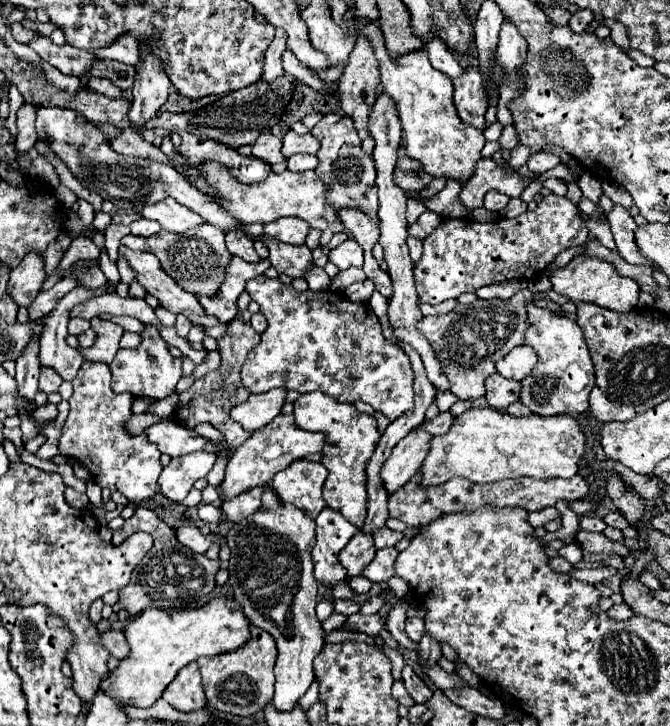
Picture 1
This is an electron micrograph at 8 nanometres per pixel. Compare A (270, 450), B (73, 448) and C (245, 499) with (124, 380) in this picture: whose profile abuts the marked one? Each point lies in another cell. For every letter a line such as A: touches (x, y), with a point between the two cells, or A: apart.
A: apart
B: touches (113, 389)
C: apart

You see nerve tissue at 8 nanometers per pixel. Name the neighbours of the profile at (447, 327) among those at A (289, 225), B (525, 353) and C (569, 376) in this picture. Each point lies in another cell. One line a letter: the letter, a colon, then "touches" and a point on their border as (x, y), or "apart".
A: apart
B: touches (509, 351)
C: touches (528, 321)

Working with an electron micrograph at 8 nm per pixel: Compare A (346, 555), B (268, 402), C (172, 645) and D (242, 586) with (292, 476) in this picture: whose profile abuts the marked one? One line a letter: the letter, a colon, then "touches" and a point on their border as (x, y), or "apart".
A: apart
B: apart
C: apart
D: touches (290, 503)

